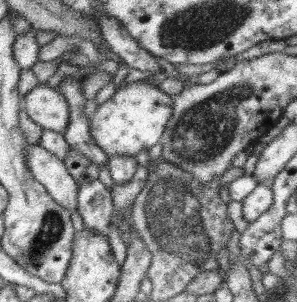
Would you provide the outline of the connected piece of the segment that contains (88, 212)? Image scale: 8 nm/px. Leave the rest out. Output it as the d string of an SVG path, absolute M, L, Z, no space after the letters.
M98 179L78 186L77 210L82 217L84 229L106 235L114 214L112 195Z

